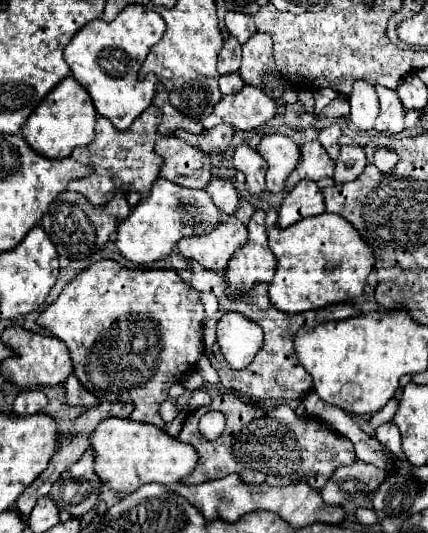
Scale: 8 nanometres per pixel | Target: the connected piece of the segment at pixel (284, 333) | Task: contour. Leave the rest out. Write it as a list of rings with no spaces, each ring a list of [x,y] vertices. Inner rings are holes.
[[[191,263],[191,267],[193,267],[191,285],[197,291],[211,291],[211,293],[217,295],[217,299],[219,299],[219,315],[223,315],[227,311],[237,311],[237,313],[241,313],[243,317],[247,317],[249,321],[257,323],[263,329],[265,343],[263,343],[261,351],[241,371],[235,371],[225,363],[225,357],[223,357],[223,353],[221,353],[221,349],[217,345],[217,337],[215,337],[215,325],[219,321],[217,317],[215,319],[207,319],[205,325],[203,325],[203,347],[207,347],[205,353],[207,353],[211,365],[215,367],[215,371],[219,373],[223,387],[227,387],[231,391],[237,391],[237,393],[241,393],[245,397],[259,397],[265,403],[281,403],[281,401],[301,399],[313,387],[313,381],[309,379],[309,373],[301,371],[301,365],[297,363],[297,355],[293,351],[293,335],[295,335],[297,329],[315,327],[317,323],[325,323],[325,321],[331,321],[331,319],[333,321],[341,321],[341,319],[349,319],[349,317],[355,317],[355,315],[361,313],[361,309],[351,305],[351,303],[337,303],[337,305],[329,305],[329,307],[323,307],[323,309],[317,309],[317,311],[295,313],[295,315],[283,313],[283,311],[279,311],[279,309],[275,309],[271,305],[265,283],[259,283],[257,287],[253,287],[253,291],[249,291],[249,295],[243,295],[241,299],[229,299],[225,295],[225,275],[223,273],[205,271],[205,269],[201,269],[199,263]],[[205,341],[207,341],[207,345],[205,345]]]

